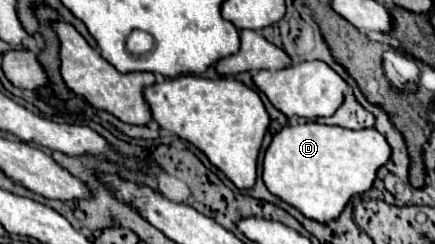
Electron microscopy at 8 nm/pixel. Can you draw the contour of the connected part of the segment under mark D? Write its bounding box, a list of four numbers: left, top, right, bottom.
[263,122,391,224]

